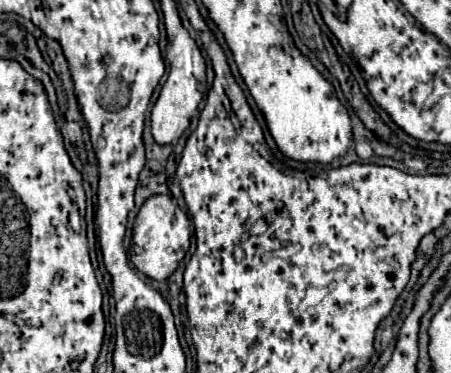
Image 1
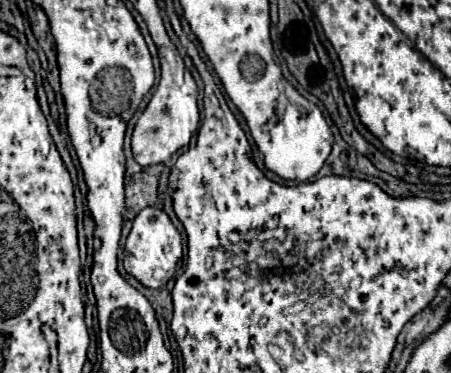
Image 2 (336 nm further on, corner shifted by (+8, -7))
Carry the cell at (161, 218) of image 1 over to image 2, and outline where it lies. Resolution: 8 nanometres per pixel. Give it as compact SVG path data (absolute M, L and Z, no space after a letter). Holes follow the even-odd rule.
M144 208L132 224L132 230L124 246L124 268L146 288L162 288L178 270L178 260L182 258L182 238L180 232L170 222L168 214L160 208Z

